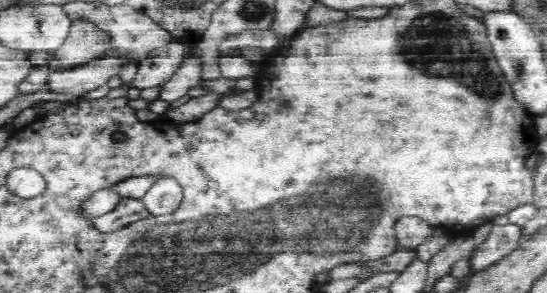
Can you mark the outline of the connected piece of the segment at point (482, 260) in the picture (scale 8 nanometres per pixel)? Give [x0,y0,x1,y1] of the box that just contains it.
[468,223,521,274]

